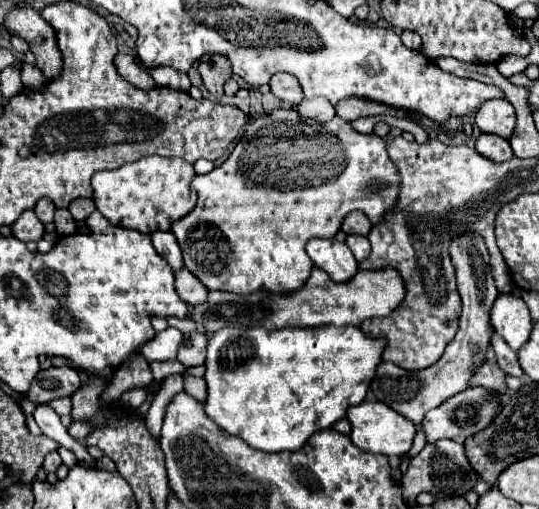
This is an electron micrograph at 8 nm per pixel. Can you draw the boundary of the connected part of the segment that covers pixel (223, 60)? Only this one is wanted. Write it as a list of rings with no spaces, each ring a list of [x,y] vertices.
[[[207,54],[199,60],[199,74],[203,78],[205,88],[215,96],[223,96],[223,84],[227,78],[231,78],[231,62],[227,56],[219,54]]]

